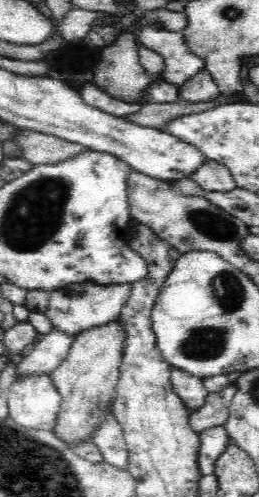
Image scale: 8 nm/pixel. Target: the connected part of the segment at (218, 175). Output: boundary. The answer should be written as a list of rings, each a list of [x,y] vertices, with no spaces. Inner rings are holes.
[[[205,158],[196,172],[190,177],[195,183],[199,184],[203,190],[209,192],[231,192],[237,188],[236,181],[229,168],[215,160]]]

